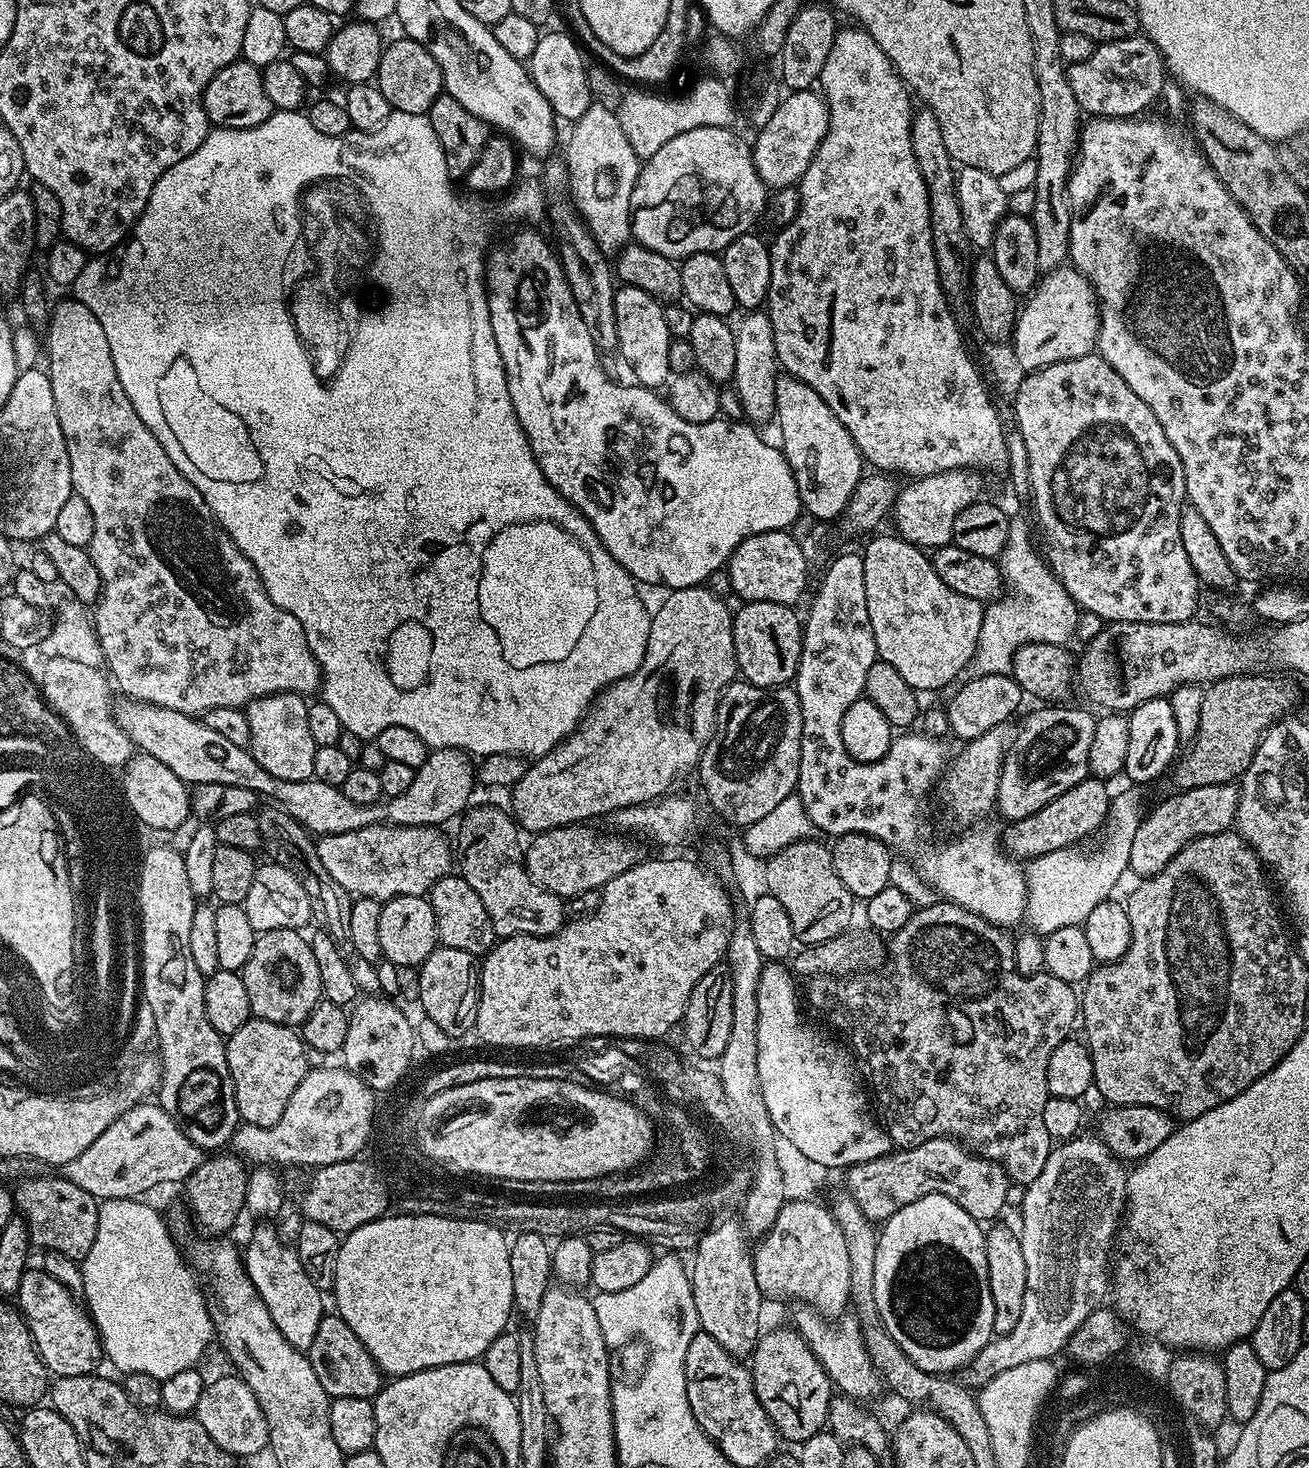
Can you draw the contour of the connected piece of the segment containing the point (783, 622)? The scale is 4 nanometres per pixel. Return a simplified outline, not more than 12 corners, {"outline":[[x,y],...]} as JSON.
{"outline":[[749,600],[732,618],[736,667],[753,688],[795,681],[795,607]]}

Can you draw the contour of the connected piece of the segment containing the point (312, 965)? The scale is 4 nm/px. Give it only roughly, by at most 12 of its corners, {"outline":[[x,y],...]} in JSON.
{"outline":[[257,935],[242,969],[253,1017],[303,1025],[322,999],[309,937]]}

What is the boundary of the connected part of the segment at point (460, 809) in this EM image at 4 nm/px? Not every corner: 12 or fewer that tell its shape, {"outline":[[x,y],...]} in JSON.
{"outline":[[124,698],[116,721],[182,783],[246,786],[319,837],[442,826],[476,787],[469,753],[429,751],[370,804],[275,778],[203,719]]}

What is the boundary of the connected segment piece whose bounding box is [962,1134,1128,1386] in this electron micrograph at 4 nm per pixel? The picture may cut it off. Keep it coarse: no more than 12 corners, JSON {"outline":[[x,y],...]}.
{"outline":[[1057,1143],[1023,1189],[1026,1302],[962,1372],[1052,1360],[1109,1295],[1128,1172]]}

